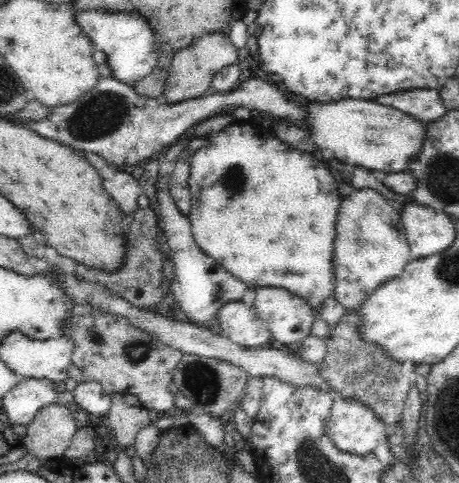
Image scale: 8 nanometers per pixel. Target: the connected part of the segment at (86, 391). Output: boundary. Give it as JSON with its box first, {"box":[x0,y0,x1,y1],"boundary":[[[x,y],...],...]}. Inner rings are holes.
{"box":[71,382,112,416],"boundary":[[[98,382],[80,383],[71,394],[72,407],[82,410],[82,414],[105,416],[112,404],[112,396],[106,395]]]}

